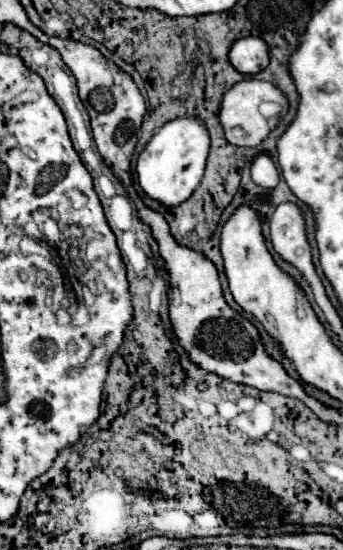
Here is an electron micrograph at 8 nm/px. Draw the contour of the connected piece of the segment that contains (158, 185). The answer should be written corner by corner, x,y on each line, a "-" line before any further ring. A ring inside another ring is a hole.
175,119
165,123
145,145
137,159
137,177
141,189
163,207
185,203
203,179
205,159
209,153
209,133
199,119

